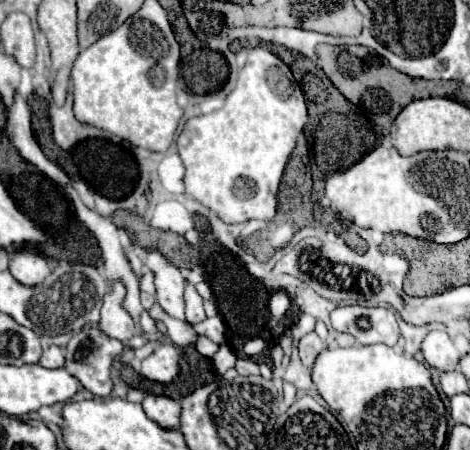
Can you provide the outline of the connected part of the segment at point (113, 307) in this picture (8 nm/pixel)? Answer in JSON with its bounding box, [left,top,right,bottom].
[99,282,135,342]

